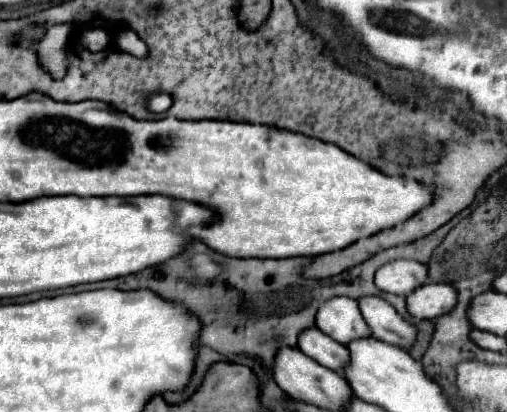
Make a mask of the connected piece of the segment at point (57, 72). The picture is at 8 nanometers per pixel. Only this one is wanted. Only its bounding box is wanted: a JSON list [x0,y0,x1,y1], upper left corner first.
[37,24,71,79]

